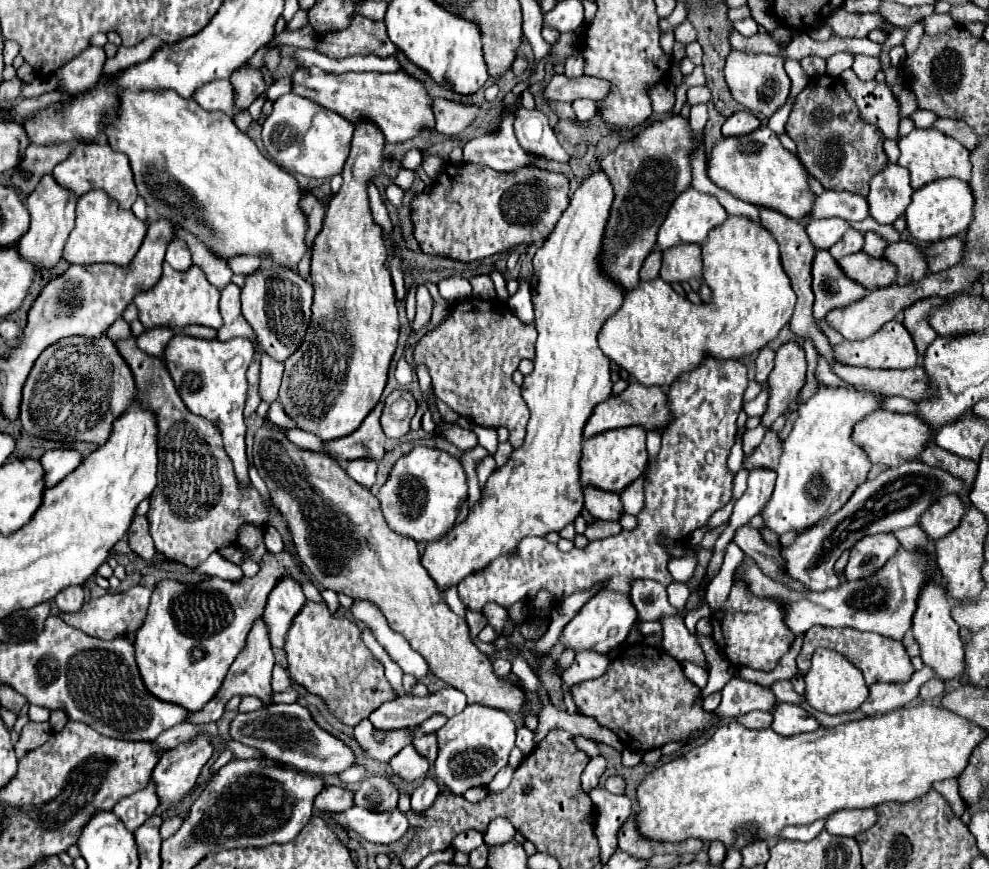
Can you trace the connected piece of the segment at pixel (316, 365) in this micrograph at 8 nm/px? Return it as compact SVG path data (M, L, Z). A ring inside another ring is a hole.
M359 122L351 142L349 158L343 168L343 186L327 206L323 230L317 234L311 250L311 284L315 288L313 316L309 330L299 350L285 360L283 382L279 388L279 402L285 414L295 422L297 428L317 434L323 440L337 440L361 426L367 414L379 402L387 384L387 370L397 348L399 320L395 290L387 264L387 248L383 244L383 230L373 222L367 184L371 176L381 170L383 164L383 134L371 122Z

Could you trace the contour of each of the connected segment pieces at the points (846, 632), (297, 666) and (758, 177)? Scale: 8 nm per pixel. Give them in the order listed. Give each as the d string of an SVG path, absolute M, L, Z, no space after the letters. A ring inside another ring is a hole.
M823 626L809 628L805 632L803 648L801 648L799 658L797 658L797 668L799 668L801 674L805 674L809 670L811 656L815 652L815 648L819 648L819 646L825 646L825 648L845 656L853 666L857 666L863 672L865 682L869 686L875 684L875 682L905 682L913 674L911 660L909 660L901 642L879 636L879 634L871 634L871 632L857 632L853 628L823 628Z
M307 602L295 616L287 634L285 652L289 676L309 694L323 698L329 712L347 726L357 726L383 702L397 696L383 674L383 664L363 644L357 624L345 616L331 614L325 604Z
M759 126L745 136L723 136L717 140L707 162L707 176L713 184L731 192L735 198L753 206L769 206L769 210L779 210L793 220L803 220L815 202L815 196L807 186L807 172L799 158L787 152L777 134L767 126Z

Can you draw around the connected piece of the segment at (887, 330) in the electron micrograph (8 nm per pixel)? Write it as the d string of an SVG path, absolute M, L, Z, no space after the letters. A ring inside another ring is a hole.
M901 320L887 322L881 330L877 330L873 336L861 342L841 342L833 346L833 356L837 362L847 366L865 366L865 368L911 368L919 362L917 350L913 346L911 334L905 330Z

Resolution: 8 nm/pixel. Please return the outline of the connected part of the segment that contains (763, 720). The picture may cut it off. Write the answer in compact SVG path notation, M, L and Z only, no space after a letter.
M755 710L755 712L749 712L749 714L741 716L741 718L737 718L737 722L741 722L743 726L755 728L755 730L757 728L769 728L771 720L773 720L771 712L761 712L761 710Z

